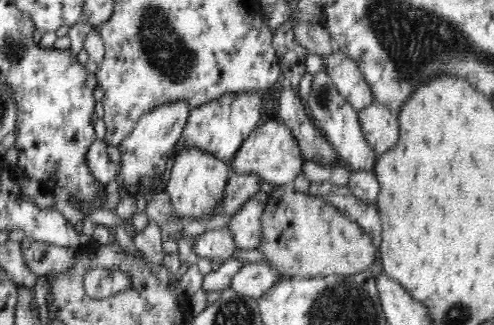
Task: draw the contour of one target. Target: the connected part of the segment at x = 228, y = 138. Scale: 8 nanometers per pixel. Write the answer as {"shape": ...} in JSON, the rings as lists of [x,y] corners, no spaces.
{"shape":[[[225,93],[222,97],[210,100],[191,110],[181,138],[170,152],[170,158],[174,158],[188,147],[195,147],[229,163],[235,156],[235,152],[242,148],[243,142],[247,141],[247,136],[259,126],[259,122],[261,122],[261,95],[259,93]]]}

